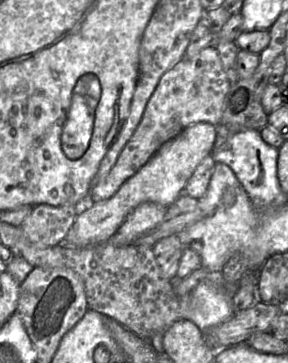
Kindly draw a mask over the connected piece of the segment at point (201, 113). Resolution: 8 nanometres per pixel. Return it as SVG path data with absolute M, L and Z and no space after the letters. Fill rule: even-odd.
M215 45L202 49L194 58L184 57L165 72L146 105L137 129L111 170L92 185L87 203L96 203L112 197L165 142L190 125L207 122L218 126L231 85Z

